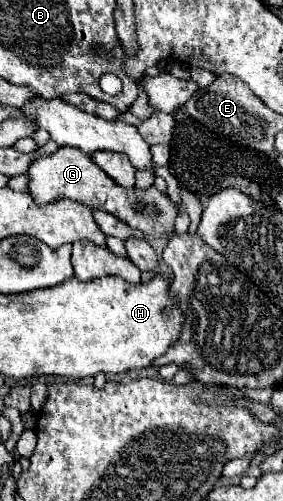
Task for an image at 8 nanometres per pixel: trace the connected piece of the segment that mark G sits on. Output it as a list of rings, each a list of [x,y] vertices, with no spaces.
[[[63,146],[55,154],[35,160],[29,166],[27,176],[31,180],[29,194],[33,194],[35,202],[39,204],[47,204],[59,196],[65,196],[89,208],[97,208],[113,214],[127,226],[141,230],[147,238],[169,238],[175,234],[175,218],[179,210],[177,204],[169,198],[169,194],[159,192],[155,186],[149,186],[147,190],[139,190],[135,186],[123,188],[111,176],[103,174],[103,170],[95,166],[91,156],[83,154],[81,150],[75,150],[73,146]]]

